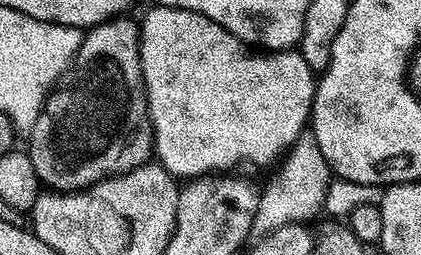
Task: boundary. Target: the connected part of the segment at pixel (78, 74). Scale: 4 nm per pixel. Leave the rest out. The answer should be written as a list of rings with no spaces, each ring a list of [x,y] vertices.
[[[129,16],[111,18],[92,27],[82,37],[77,55],[58,78],[45,99],[39,120],[28,131],[27,153],[35,164],[42,187],[53,192],[88,190],[104,178],[125,174],[150,161],[153,149],[153,124],[149,120],[149,102],[145,98],[145,77],[141,75],[141,27]]]

